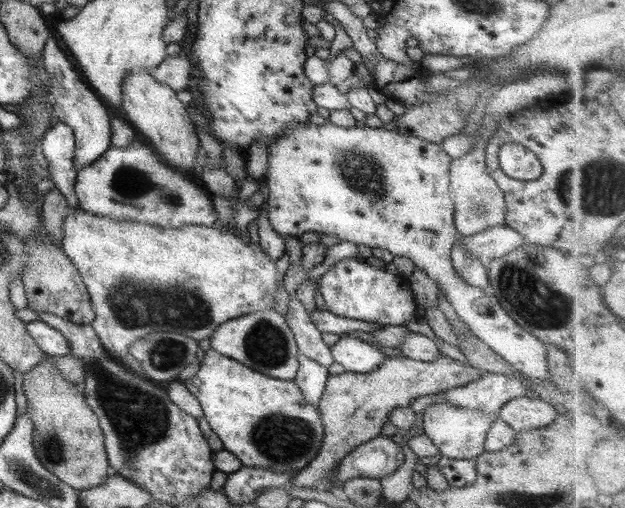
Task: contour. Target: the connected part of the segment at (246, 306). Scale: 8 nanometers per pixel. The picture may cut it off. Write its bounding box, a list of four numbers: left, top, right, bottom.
[62,205,280,360]

